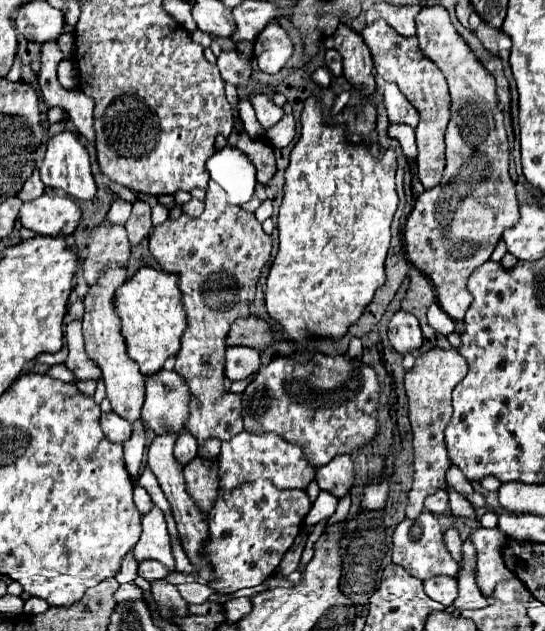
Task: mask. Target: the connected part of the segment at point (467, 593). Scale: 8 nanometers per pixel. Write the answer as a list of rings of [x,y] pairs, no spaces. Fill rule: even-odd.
[[[470,538],[462,546],[462,566],[460,566],[458,580],[460,580],[460,594],[454,602],[456,610],[482,608],[488,604],[488,598],[482,596],[482,592],[478,590],[478,586],[474,582],[474,546],[472,546]]]

